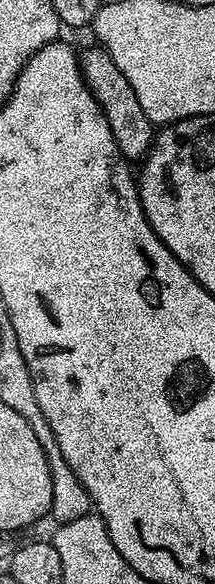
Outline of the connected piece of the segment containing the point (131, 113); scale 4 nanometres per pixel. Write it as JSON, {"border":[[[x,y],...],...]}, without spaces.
{"border":[[[99,46],[88,48],[79,53],[80,72],[88,89],[94,94],[98,106],[106,114],[106,122],[110,122],[110,130],[118,142],[118,150],[129,162],[143,161],[154,143],[154,126],[146,114],[142,114],[142,106],[138,106],[138,98],[134,98],[134,90],[130,82],[122,75],[122,70],[114,66],[114,58],[110,58],[108,51]]]}

